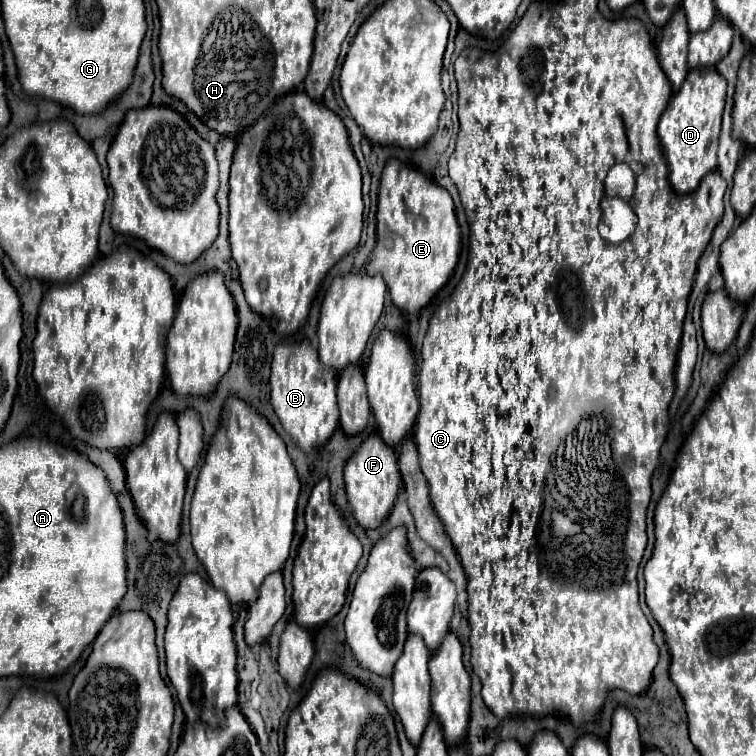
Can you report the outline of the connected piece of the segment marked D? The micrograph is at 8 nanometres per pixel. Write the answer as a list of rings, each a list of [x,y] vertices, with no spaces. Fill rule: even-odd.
[[[713,68],[689,70],[679,92],[667,102],[659,120],[659,140],[669,160],[669,174],[675,192],[693,192],[701,178],[717,168],[717,140],[721,132],[721,116],[725,108],[725,78]]]

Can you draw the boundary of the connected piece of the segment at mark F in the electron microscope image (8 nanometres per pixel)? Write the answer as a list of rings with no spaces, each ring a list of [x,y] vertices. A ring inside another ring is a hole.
[[[369,434],[361,442],[361,446],[351,454],[351,458],[345,462],[343,474],[345,474],[345,490],[347,490],[349,506],[353,510],[355,520],[365,530],[377,528],[391,512],[391,506],[401,488],[401,474],[397,468],[395,450],[387,446],[379,434]]]

